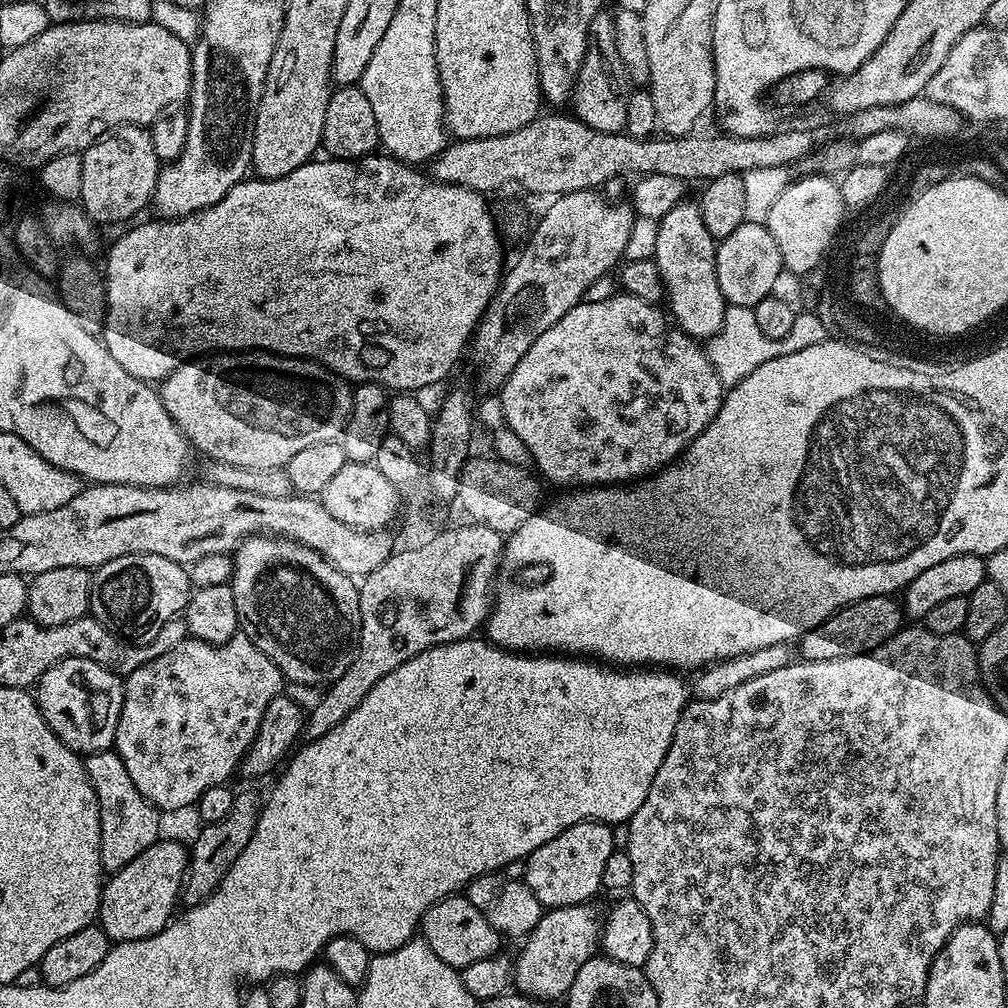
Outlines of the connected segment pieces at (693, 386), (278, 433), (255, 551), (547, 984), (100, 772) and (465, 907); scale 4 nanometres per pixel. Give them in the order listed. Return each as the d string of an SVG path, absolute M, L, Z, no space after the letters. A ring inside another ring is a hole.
M614 294L602 302L584 300L574 306L574 310L562 314L562 318L558 318L558 322L554 322L554 326L550 326L550 330L546 330L546 334L542 334L542 338L538 338L538 342L534 342L534 346L530 346L526 354L522 354L522 362L514 366L510 378L506 378L503 388L499 389L498 408L502 413L503 423L510 430L514 430L514 434L518 434L522 442L526 442L526 450L530 450L535 471L545 481L553 480L554 483L561 484L561 489L564 490L624 486L629 482L639 482L671 464L690 446L690 442L694 442L694 438L698 438L698 434L702 434L702 430L706 430L706 426L718 414L720 404L724 401L726 385L718 378L707 351L693 337L677 328L663 311L659 312L660 310L655 304L642 302L642 298L627 294Z
M237 350L235 352L221 352L219 354L205 354L179 364L167 378L159 381L158 391L162 398L162 406L166 406L166 414L174 418L180 433L188 440L193 449L196 448L204 456L209 456L209 461L230 466L250 466L250 470L270 470L271 468L284 468L294 454L298 454L306 446L314 442L330 442L337 439L347 426L348 416L352 410L353 389L349 381L336 372L330 371L323 364L314 360L304 360L301 356L282 356L278 352L263 350Z
M259 535L246 538L236 548L230 583L234 594L234 606L238 610L239 631L248 636L250 642L254 642L254 646L258 646L262 654L266 654L266 658L276 663L285 681L293 680L296 686L327 686L342 678L342 674L346 674L346 670L356 657L356 647L360 644L360 589L353 577L342 574L342 570L338 570L325 556L318 554L318 550L310 550L310 546L302 542L287 540L285 536Z
M589 902L549 908L541 915L538 926L528 933L520 953L514 956L511 983L517 993L535 1000L559 1001L567 997L574 974L582 970L591 956L597 955L602 944L602 912L594 905Z
M116 751L91 753L83 757L83 762L100 807L100 866L105 873L111 874L134 862L142 850L161 839L161 813L142 795L138 786L134 786L126 765Z
M457 894L440 900L420 919L419 935L446 962L457 970L470 966L474 962L482 962L482 958L490 958L501 951L502 937L499 932L486 922L484 915L468 901L467 895Z

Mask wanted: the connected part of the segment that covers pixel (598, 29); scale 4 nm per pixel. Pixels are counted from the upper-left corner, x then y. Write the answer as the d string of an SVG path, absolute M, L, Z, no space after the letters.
M601 10L590 22L588 49L582 66L578 70L576 84L572 87L570 108L577 120L581 120L583 124L594 130L623 133L628 97L626 88L623 88L620 83L625 83L625 70L618 59L618 50L614 46L608 48L609 60L600 53L600 36L608 38L611 35L612 16L607 11Z

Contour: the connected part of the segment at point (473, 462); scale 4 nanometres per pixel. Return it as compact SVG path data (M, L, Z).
M469 455L460 471L460 489L456 491L456 500L464 507L468 515L465 517L471 523L490 526L490 530L501 534L511 534L541 507L541 481L527 467L488 456Z

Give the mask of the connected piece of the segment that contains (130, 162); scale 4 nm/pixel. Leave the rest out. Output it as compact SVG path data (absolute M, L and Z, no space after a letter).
M125 124L123 128L115 129L106 136L95 140L82 153L82 194L79 203L93 225L120 224L123 220L131 221L144 207L152 204L152 195L158 182L158 174L162 162L158 154L154 154L154 142L150 142L148 128L139 124Z

